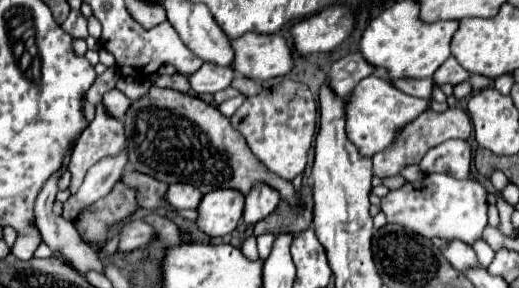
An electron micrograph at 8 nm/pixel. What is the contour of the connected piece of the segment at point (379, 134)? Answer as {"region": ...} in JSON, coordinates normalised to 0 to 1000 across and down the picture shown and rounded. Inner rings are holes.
{"region":[[[715,257],[703,278],[688,292],[680,313],[680,333],[669,361],[669,472],[672,486],[692,514],[699,542],[719,542],[723,528],[746,514],[769,451],[776,451],[796,410],[803,410],[811,389],[827,375],[830,347],[819,340],[796,340],[776,319],[769,319],[753,285]]]}

